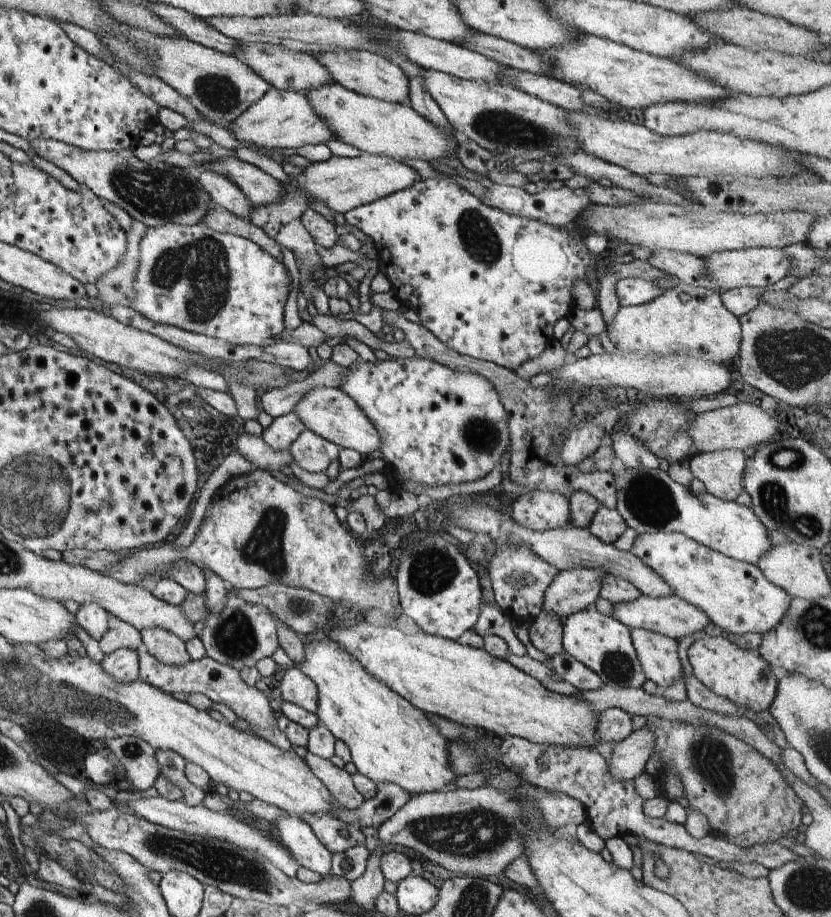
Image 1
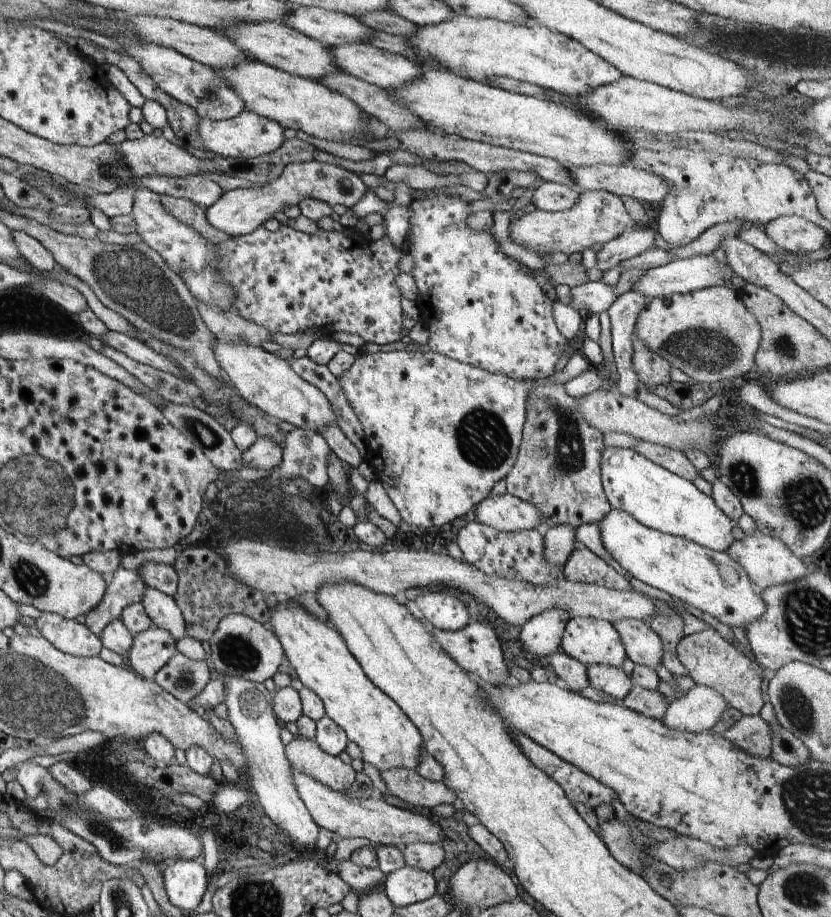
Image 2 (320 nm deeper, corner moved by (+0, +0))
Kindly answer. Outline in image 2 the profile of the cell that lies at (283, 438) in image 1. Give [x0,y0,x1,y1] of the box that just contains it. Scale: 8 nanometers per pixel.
[243,437,283,470]

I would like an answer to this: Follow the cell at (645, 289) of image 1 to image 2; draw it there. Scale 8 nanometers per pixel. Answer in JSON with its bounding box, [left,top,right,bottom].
[571,280,618,314]

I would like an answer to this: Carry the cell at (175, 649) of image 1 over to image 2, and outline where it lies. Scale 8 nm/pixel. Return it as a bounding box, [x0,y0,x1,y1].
[142,587,188,642]

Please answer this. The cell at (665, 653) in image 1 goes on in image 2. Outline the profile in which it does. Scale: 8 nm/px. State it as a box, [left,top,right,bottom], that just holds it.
[612,619,662,668]

